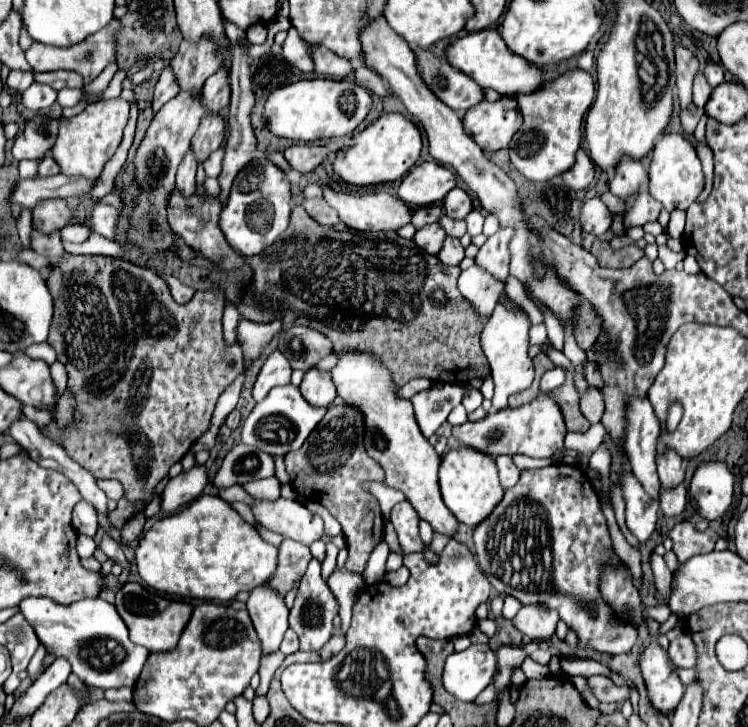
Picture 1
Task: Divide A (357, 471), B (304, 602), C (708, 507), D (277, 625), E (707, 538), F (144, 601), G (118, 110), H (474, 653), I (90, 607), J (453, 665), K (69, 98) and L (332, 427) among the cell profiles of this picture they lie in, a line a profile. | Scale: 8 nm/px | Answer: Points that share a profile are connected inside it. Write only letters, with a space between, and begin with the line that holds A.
A L
B
C
D
E
F
G
H J
I
K

